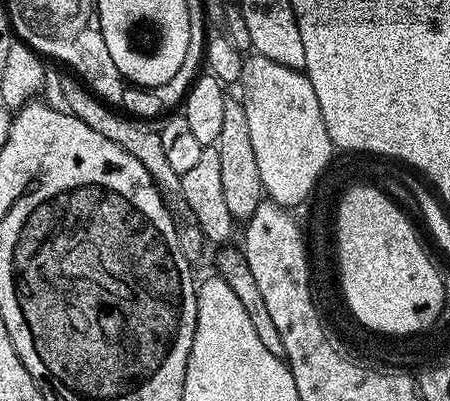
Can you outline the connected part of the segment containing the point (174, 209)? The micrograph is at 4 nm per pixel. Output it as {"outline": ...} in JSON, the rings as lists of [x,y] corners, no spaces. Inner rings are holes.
{"outline":[[[63,75],[67,76],[63,76],[59,80],[59,96],[63,99],[62,107],[71,115],[81,118],[81,122],[85,122],[85,126],[97,130],[97,134],[109,138],[109,142],[117,142],[117,146],[121,146],[121,150],[133,154],[133,158],[137,158],[137,162],[141,162],[141,166],[145,166],[145,170],[151,175],[151,181],[155,183],[155,187],[161,194],[163,205],[173,218],[173,230],[177,230],[177,242],[181,246],[181,250],[189,258],[195,258],[195,255],[205,247],[201,222],[197,222],[189,202],[185,202],[185,190],[181,190],[180,176],[177,174],[177,170],[173,170],[169,166],[165,150],[161,147],[159,128],[151,125],[154,123],[148,122],[146,119],[132,118],[122,111],[112,108],[74,75]]]}

